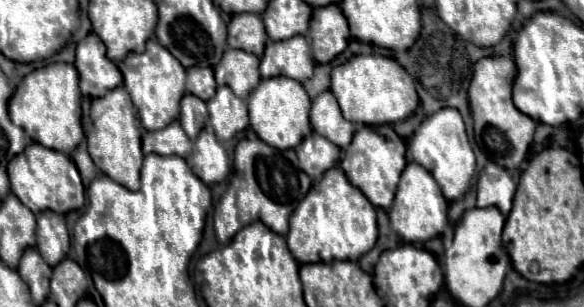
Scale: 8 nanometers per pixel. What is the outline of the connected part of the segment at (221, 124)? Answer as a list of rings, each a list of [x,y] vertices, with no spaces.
[[[217,87],[213,99],[207,101],[209,119],[219,141],[233,139],[239,131],[249,125],[247,103],[239,99],[229,87]]]

